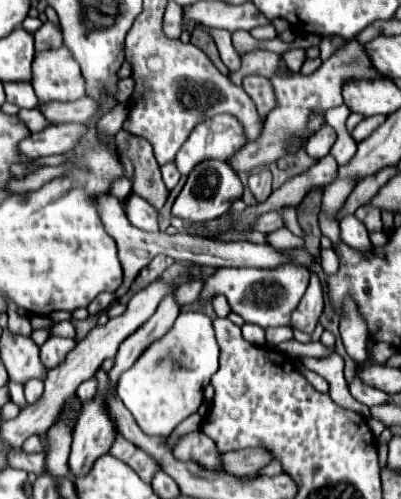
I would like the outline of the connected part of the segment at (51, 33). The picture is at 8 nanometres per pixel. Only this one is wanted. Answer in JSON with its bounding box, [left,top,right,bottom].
[34,21,62,51]

